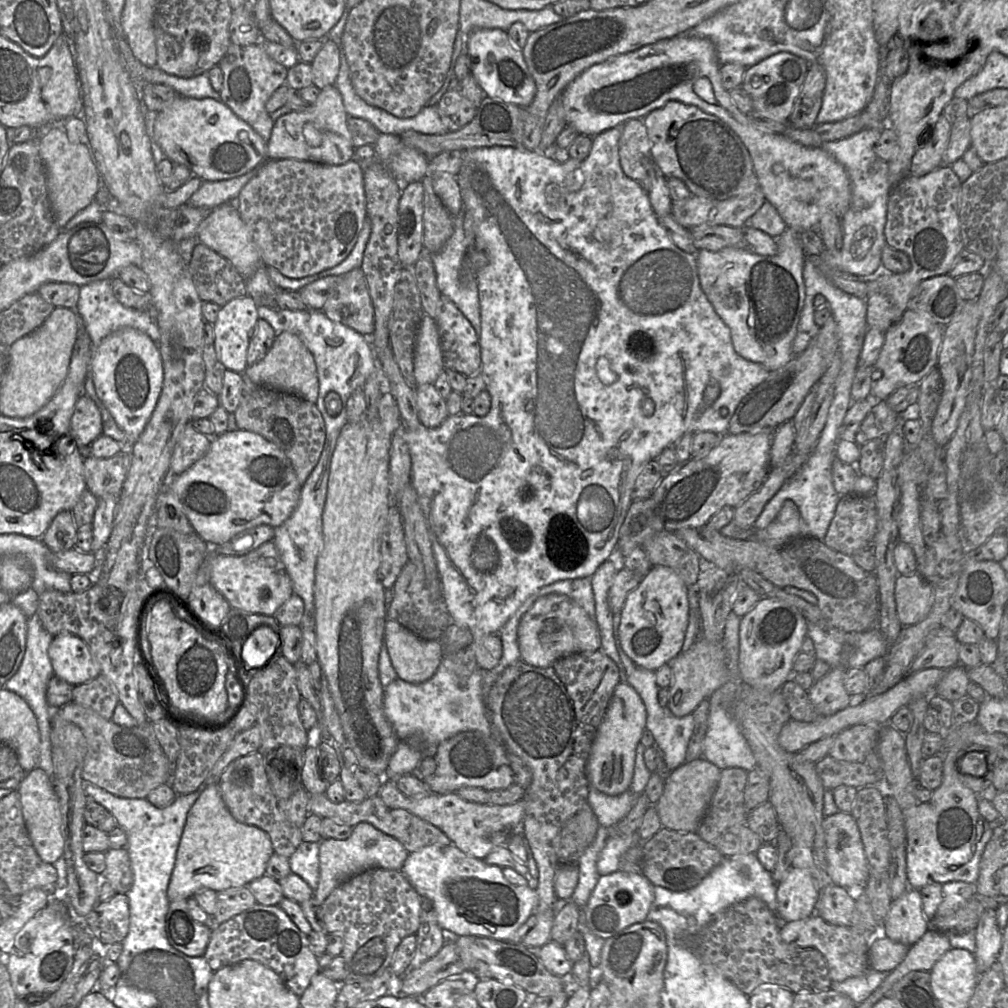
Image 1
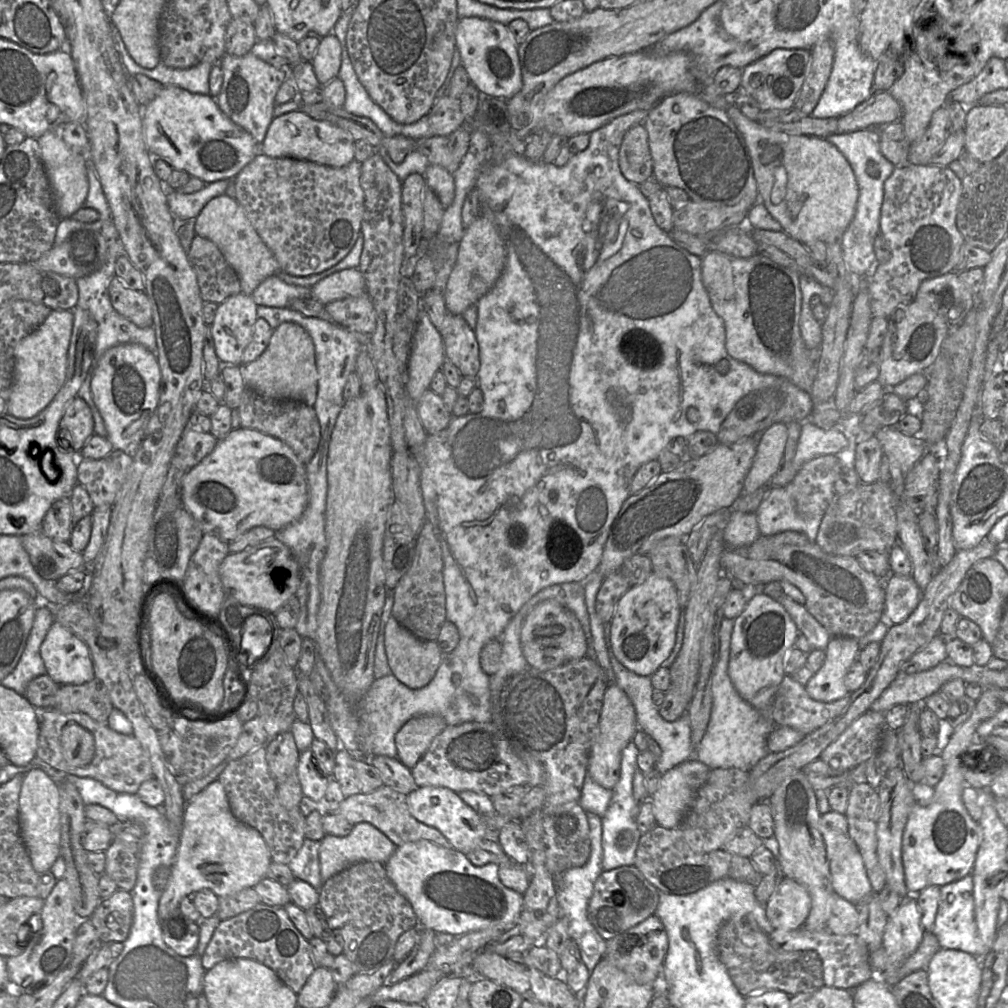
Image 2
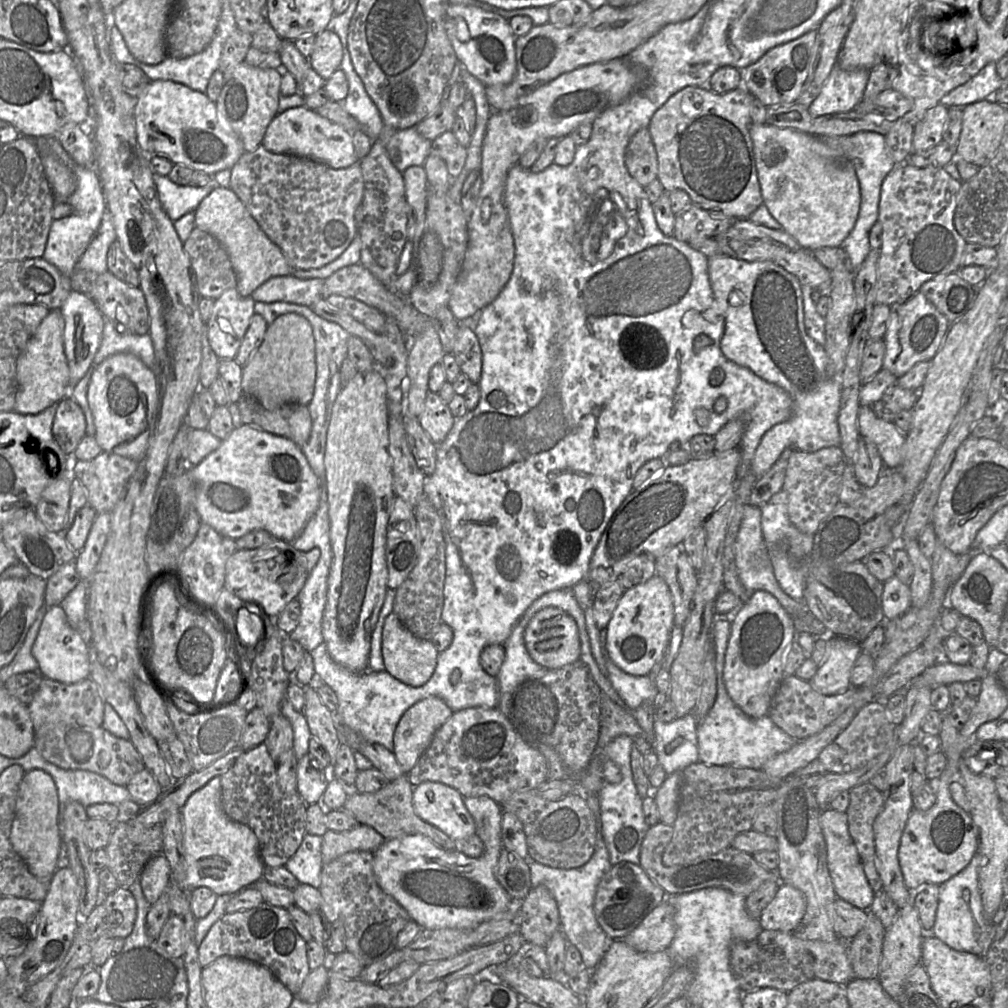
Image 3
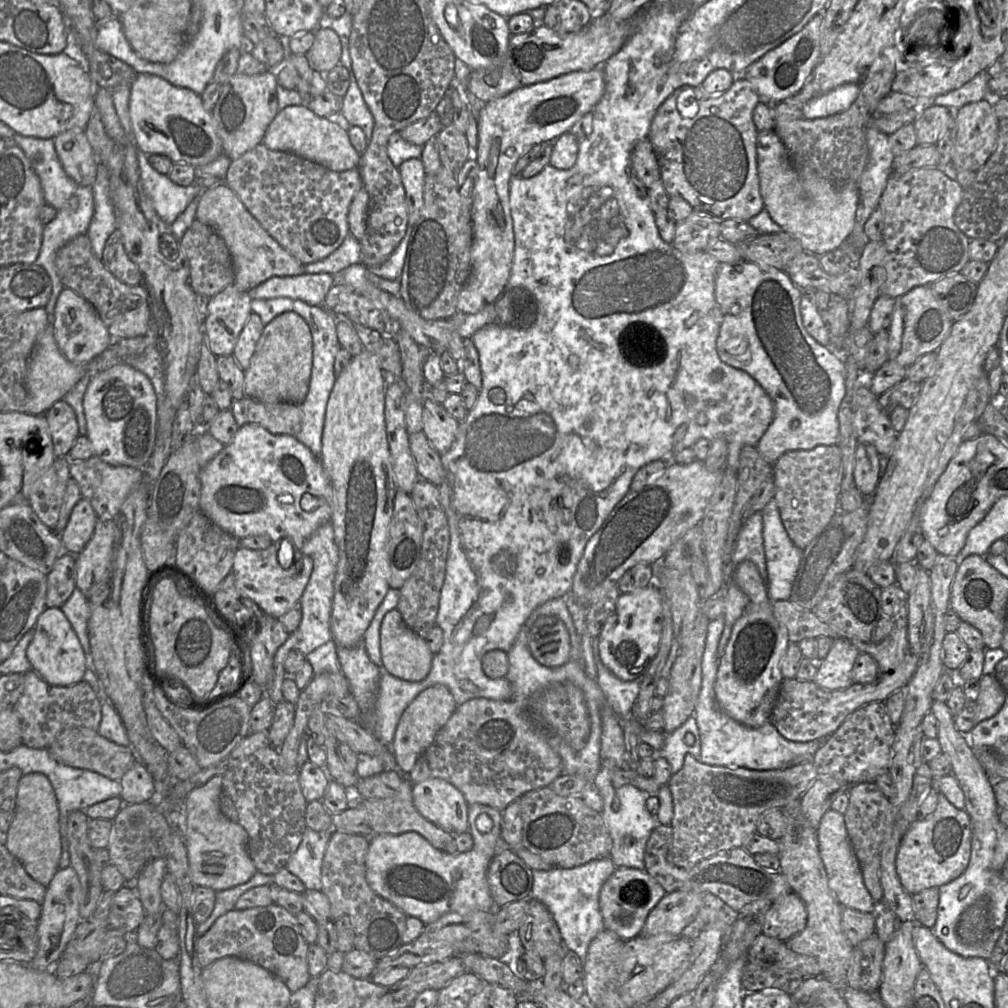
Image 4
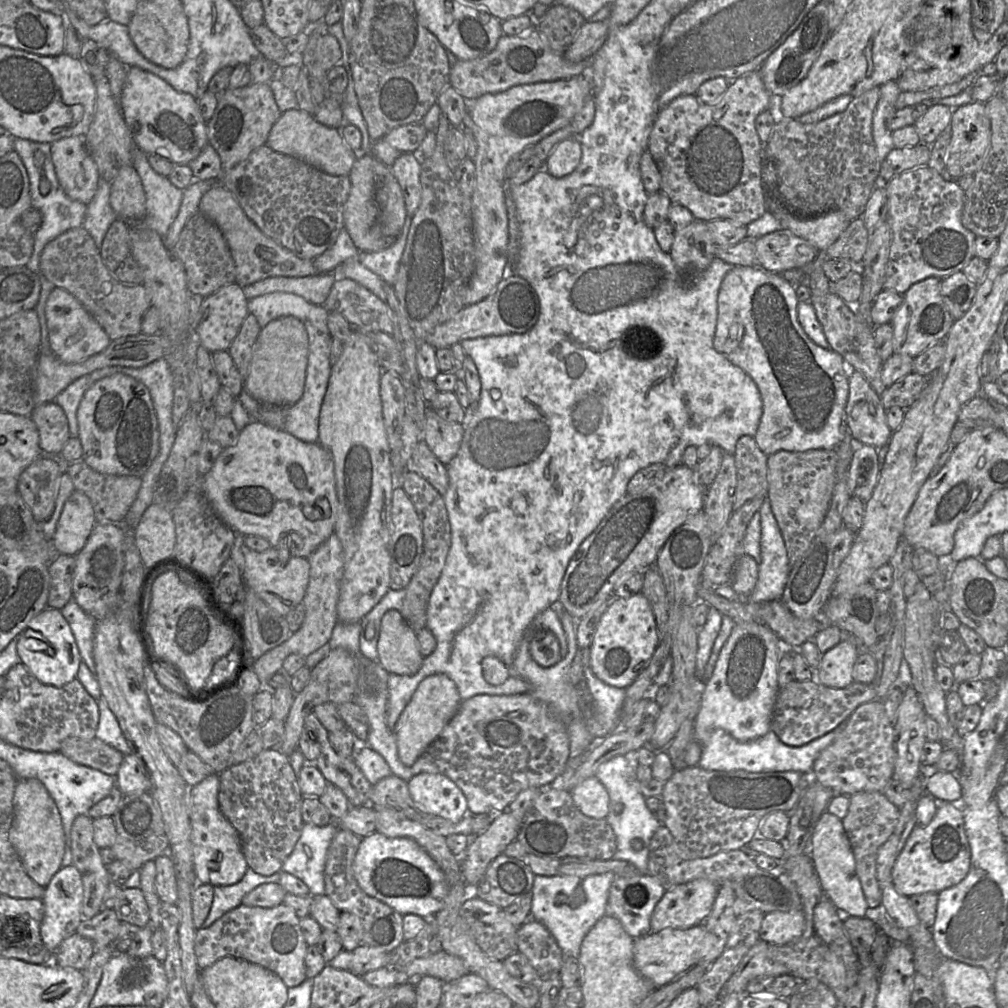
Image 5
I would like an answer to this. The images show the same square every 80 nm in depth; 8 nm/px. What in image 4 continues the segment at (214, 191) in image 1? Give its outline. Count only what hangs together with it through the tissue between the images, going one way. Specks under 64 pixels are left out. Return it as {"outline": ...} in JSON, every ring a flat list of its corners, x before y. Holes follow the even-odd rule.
{"outline":[[137,149,141,187,151,200,157,215,171,225,188,204,200,196,204,188,197,183,187,187,175,184,168,175,157,172,147,158,147,154]]}

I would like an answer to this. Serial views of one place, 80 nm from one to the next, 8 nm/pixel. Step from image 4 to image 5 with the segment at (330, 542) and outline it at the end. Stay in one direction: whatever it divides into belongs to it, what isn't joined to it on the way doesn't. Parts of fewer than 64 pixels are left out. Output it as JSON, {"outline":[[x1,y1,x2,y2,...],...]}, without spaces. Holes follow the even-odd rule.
{"outline":[[333,532,307,559,310,563,310,578,302,601,305,606,305,618,301,627,285,642,264,653,252,664,252,669,261,684,260,690,271,694,274,694,275,689,268,685,268,681,276,672,282,670,284,660,289,655,298,654,306,657,306,666,312,669,332,650,328,642,338,623,337,603,344,573,343,547,337,534]]}

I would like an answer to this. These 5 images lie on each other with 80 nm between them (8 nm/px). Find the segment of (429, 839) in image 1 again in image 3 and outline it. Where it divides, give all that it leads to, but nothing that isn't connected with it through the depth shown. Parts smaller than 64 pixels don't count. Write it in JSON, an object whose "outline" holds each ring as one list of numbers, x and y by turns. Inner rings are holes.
{"outline":[[402,776,390,781,384,788,375,793,351,791,342,809,351,814,360,824,375,829,385,840,420,834,426,836,445,850,457,850,457,842,440,829,422,820,415,813,412,803,413,789,414,786,411,785,408,777]]}

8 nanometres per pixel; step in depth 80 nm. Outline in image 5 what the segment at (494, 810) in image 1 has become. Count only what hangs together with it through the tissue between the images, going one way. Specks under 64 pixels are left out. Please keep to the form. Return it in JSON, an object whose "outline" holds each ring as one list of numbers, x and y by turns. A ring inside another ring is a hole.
{"outline":[[422,772,407,784,413,801,425,813,451,822,458,822,468,814,464,793,444,775]]}

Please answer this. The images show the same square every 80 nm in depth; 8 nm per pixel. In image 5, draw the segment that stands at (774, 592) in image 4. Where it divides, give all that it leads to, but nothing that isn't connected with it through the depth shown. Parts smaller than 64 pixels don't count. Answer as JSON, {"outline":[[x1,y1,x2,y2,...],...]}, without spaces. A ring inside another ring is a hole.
{"outline":[[767,497,758,512,761,518,761,562,758,564,758,579,751,594,742,599,752,602,779,600,791,567,783,536]]}

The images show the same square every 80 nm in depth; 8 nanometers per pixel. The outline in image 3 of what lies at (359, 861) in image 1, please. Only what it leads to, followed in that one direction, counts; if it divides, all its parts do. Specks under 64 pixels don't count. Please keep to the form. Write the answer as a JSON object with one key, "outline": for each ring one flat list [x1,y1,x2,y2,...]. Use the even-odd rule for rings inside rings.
{"outline":[[359,824,346,832,328,830,322,837,322,865,352,851,375,852,385,839,370,826]]}

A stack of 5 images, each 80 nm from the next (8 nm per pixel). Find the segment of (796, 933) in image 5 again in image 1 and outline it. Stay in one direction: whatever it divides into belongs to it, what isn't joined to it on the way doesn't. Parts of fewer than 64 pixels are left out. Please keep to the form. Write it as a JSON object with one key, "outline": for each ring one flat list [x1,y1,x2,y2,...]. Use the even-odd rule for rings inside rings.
{"outline":[[793,868,787,878,777,885,776,916,781,920,781,925,787,922,793,922,808,918,817,911,817,903,820,897,820,891,817,882,807,869]]}

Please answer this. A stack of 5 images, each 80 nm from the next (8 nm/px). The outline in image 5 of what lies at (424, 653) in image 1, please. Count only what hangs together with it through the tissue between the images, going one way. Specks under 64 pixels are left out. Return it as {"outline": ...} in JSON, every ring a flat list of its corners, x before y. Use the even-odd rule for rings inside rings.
{"outline":[[395,609,382,617,377,650,378,662,389,674,414,675,424,659,416,632]]}

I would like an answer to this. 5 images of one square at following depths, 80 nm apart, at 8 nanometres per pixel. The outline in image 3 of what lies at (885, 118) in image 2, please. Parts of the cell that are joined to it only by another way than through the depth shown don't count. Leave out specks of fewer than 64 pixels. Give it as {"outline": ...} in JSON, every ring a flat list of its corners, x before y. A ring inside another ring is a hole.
{"outline":[[894,89,882,91,874,98,862,100,855,109,863,114,883,116,886,119,897,120,905,116,913,108,910,98]]}

